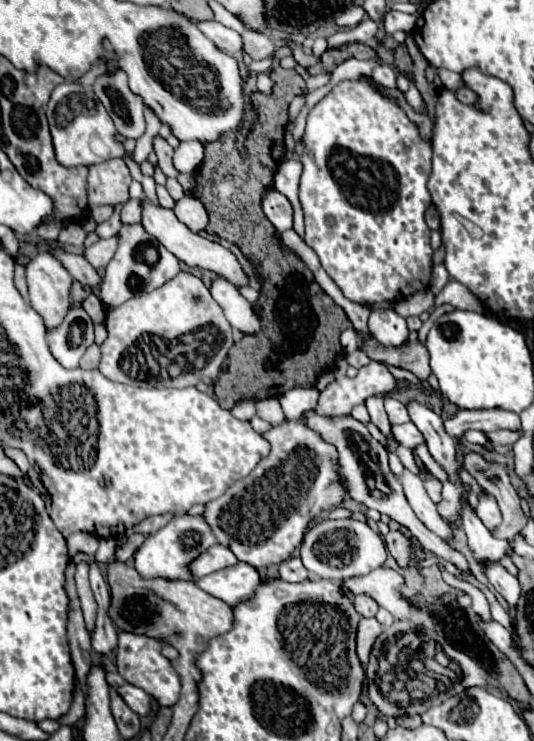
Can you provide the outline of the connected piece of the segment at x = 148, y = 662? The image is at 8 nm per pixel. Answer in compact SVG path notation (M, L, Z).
M118 630L116 664L118 664L118 674L126 682L146 690L160 706L174 706L178 702L178 698L180 698L182 682L180 682L180 676L178 676L176 668L174 668L174 664L162 654L164 646L168 646L168 642L164 642L162 638Z

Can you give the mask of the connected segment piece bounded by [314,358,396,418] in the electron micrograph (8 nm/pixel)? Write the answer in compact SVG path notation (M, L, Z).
M338 358L334 366L336 380L330 382L318 398L314 408L320 416L348 416L350 410L358 404L364 404L366 398L376 394L388 394L396 386L396 378L380 362L370 362L358 370L356 378L348 378L344 370L344 358Z

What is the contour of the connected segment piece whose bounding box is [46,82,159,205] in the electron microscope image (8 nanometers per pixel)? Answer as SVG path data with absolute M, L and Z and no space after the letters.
M78 82L58 84L52 92L50 102L48 102L46 116L48 116L48 122L50 122L56 160L62 166L76 168L76 166L100 164L100 162L106 162L110 158L122 158L130 168L132 178L141 183L145 198L153 204L159 205L154 178L144 176L141 173L140 166L124 152L124 146L116 138L116 126L114 126L112 118L106 114L106 108L102 106L98 96L94 94L92 86L82 86Z

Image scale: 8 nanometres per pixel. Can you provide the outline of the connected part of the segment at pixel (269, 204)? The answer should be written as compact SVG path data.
M268 192L268 196L262 200L262 210L278 234L292 228L292 206L280 192Z

